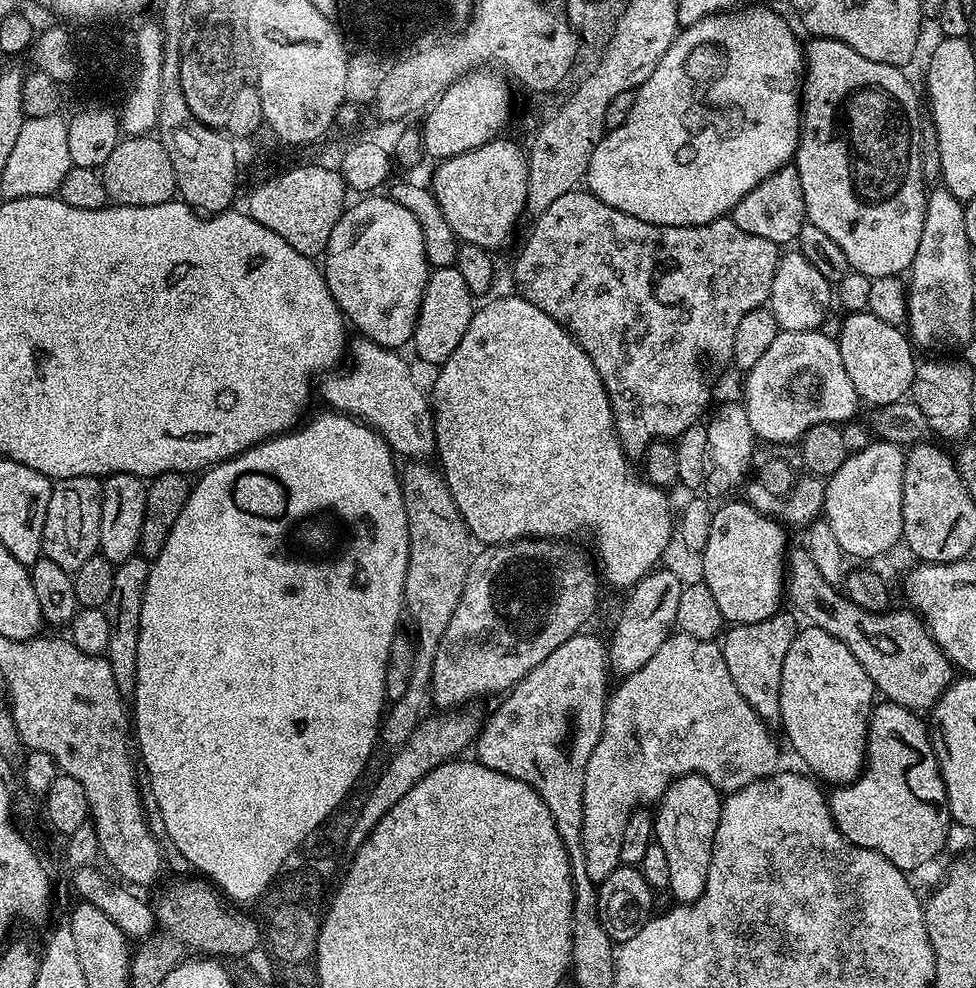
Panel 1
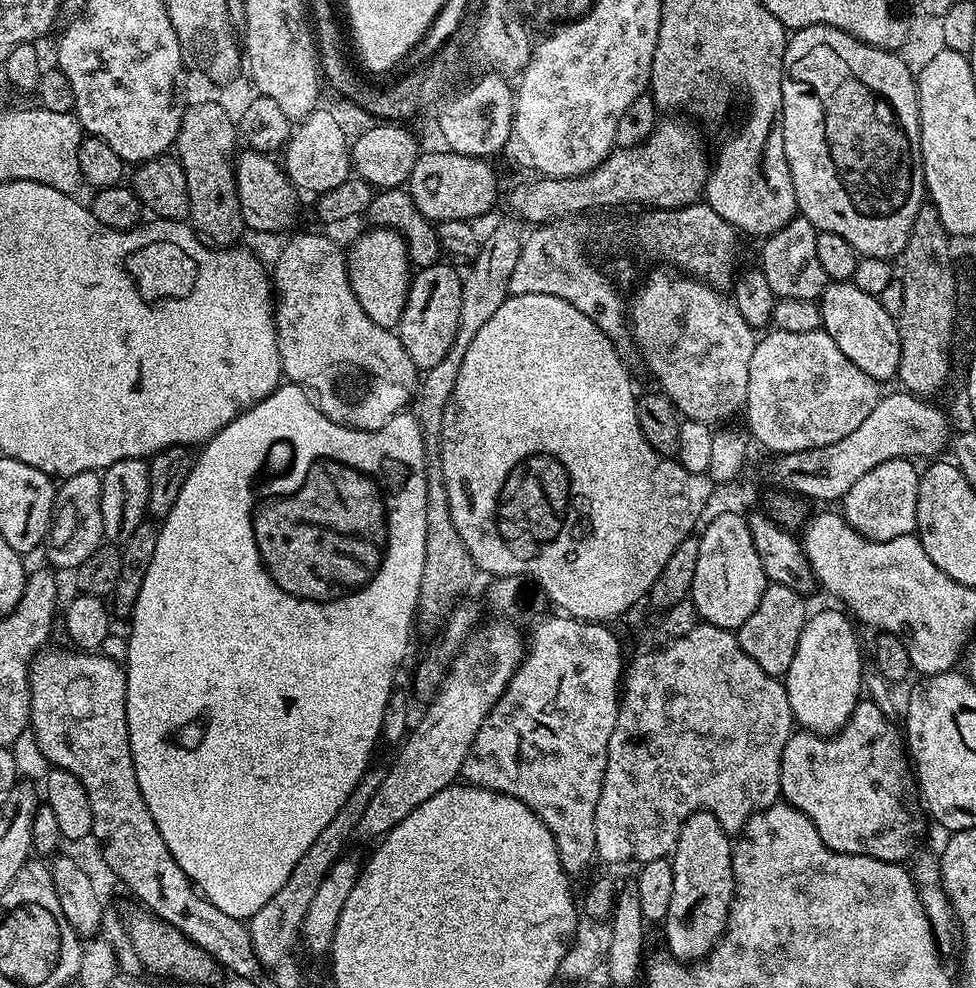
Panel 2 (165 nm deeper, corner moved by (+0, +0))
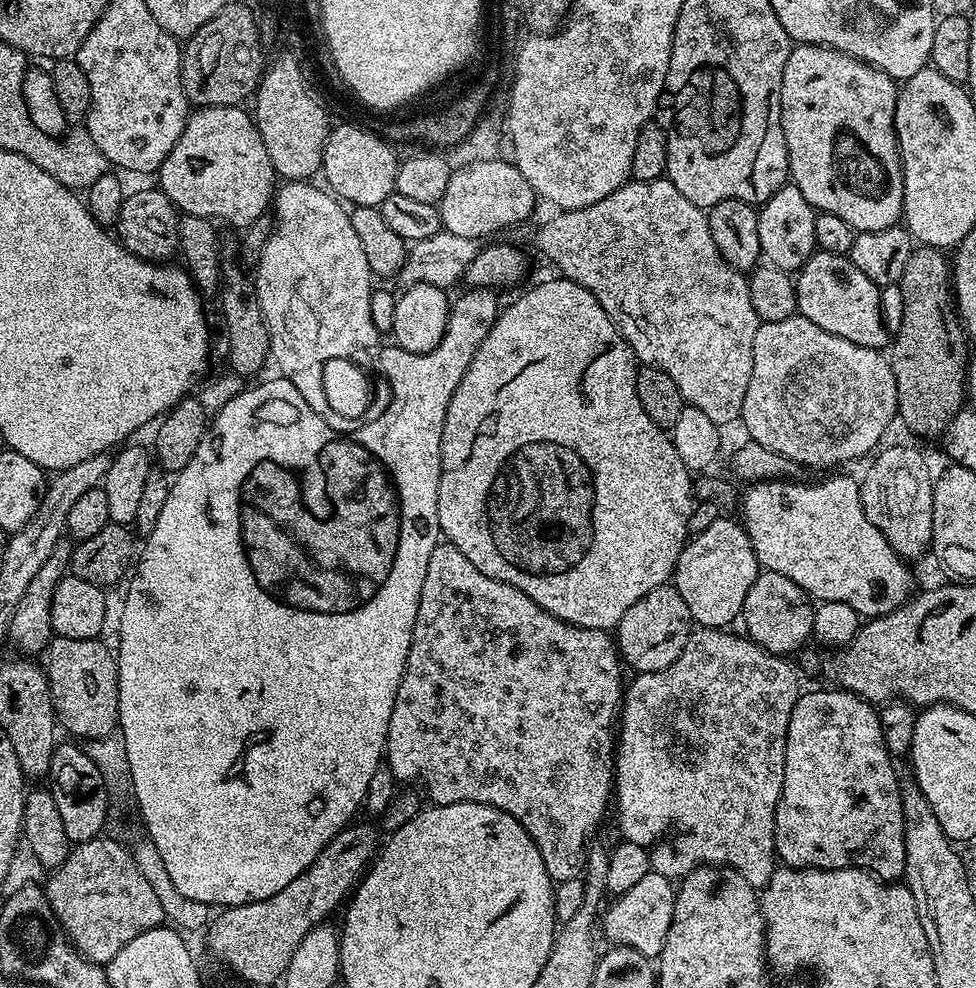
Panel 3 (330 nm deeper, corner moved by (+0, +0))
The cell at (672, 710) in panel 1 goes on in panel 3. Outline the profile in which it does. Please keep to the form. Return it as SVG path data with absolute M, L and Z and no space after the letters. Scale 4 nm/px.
M697 627L690 634L682 654L666 666L666 670L641 672L632 685L627 685L622 696L622 715L618 720L618 739L614 744L614 812L620 823L620 832L625 841L644 847L649 854L651 871L662 874L673 882L691 874L695 868L706 864L731 866L742 874L746 882L760 890L767 884L778 867L776 855L776 807L782 794L784 763L786 762L786 734L790 726L790 714L796 705L796 697L802 687L796 681L796 672L782 656L769 656L764 649L743 635L735 636L732 630Z

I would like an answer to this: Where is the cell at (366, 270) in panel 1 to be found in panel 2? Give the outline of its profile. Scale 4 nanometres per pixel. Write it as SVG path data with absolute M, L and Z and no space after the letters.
M375 226L369 229L353 242L352 249L347 249L348 277L358 302L362 302L362 310L366 310L366 314L370 314L378 326L395 329L406 306L414 269L408 263L406 242L397 232Z

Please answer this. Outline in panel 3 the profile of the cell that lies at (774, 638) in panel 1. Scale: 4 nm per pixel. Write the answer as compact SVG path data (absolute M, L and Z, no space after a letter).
M764 570L756 577L754 586L750 586L750 594L746 594L746 602L744 603L742 613L742 624L743 620L745 628L743 631L746 633L747 639L754 641L769 656L788 658L791 657L791 652L798 651L797 653L799 653L805 647L803 644L807 640L811 641L813 639L814 604L808 593L802 590L802 586L798 586L790 577Z

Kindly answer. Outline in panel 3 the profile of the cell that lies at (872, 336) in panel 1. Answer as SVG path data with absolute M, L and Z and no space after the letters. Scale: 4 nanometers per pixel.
M817 250L800 267L794 281L797 296L796 311L799 315L822 326L822 330L830 334L838 334L838 338L846 338L846 342L854 342L854 346L880 350L889 343L890 333L884 327L884 319L880 313L880 288L874 282L870 282L870 278L866 278L866 274L862 274L862 270L858 270L858 266L854 266L847 256Z

